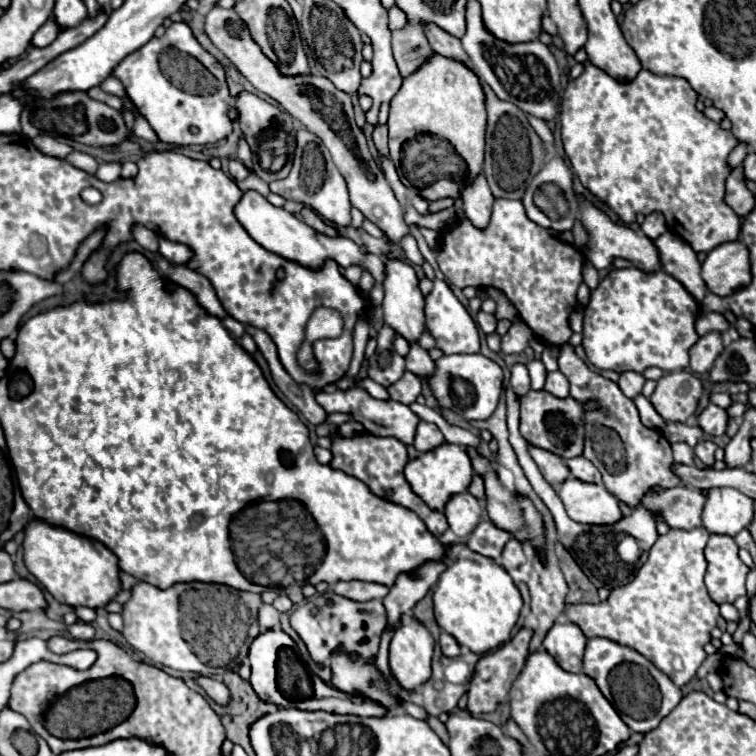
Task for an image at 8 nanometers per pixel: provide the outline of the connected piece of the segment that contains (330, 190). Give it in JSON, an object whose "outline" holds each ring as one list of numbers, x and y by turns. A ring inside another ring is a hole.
{"outline":[[297,134,297,150,293,158,293,168,285,180,275,180,269,184,269,190,299,204,309,204,323,220,335,226,351,226,351,204,347,194,347,184,339,174,337,166,331,160,331,154,323,142,313,134]]}

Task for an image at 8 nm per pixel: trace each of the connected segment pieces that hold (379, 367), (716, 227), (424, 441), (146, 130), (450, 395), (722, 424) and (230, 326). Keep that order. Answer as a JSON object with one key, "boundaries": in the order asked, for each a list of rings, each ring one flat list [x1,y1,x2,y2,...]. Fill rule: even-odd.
{"boundaries":[[[385,324,379,330,375,354,369,358,369,378,383,384,385,388,397,382,405,372,405,360,393,350,395,336,395,330]],[[587,62,583,74,575,80,571,80,563,92,563,100,561,100,561,136,563,136,563,146,565,146,565,152,571,160,571,166,577,174,577,178,581,180,581,184,593,194,597,196,601,202,605,202,625,224,631,224,635,222,637,214,651,214,651,212,661,212,667,220,667,228,681,236,695,252,709,252,713,250,715,246,723,244,723,242,731,242,731,240,737,240,739,236,739,228,741,228,741,222,739,222,739,216,733,212,733,208,725,202,725,178,729,176,731,172,731,166,727,164,727,158,731,154,731,150,737,146,737,138,733,136,731,130,723,130,717,122,709,120,703,112,699,112,695,108,695,102,697,102,697,92,687,84,687,80,683,78,671,78,671,76,655,76,647,70,641,70,637,74,635,80,631,82,617,82,615,78,607,76,607,72,603,72,601,68,593,66,591,62]],[[423,420,419,422,417,434,415,434,415,444,413,444,417,448,417,452,429,452,429,450,441,446,443,442,445,442,445,438,435,424,423,422]],[[135,110,135,116,136,118,133,126,133,134,137,136,137,138,147,140,147,142,157,142,157,136,155,136,155,132,151,130,151,126,147,120,141,116,137,110]],[[451,354,441,356,435,364,437,372,425,382,441,406,461,414,467,420,485,420,491,412,495,412,503,390,503,370,493,360,483,354]],[[709,404,699,416,697,426,707,436,723,436,727,430,727,412,715,404]],[[227,316,227,318,223,320,223,326,231,332,231,336,233,336,235,340,239,340,239,338,245,334,245,326,239,324,237,320,231,320,231,316]]]}

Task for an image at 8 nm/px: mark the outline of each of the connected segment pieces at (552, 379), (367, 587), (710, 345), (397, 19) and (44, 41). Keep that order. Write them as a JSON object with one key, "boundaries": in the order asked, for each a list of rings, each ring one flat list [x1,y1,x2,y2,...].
{"boundaries":[[[549,372,547,374,547,384,545,384,545,390,551,392,553,396,569,396,569,380,565,378,563,372]],[[349,580,349,582,337,582,333,586,333,592,339,596,345,596,349,600,357,602,367,602,373,598,383,598,387,596,389,588,383,584,373,584,373,582,361,582,361,580]],[[709,332,705,336,701,336,691,352,691,370,695,374,707,374,713,368,713,362,717,360,717,356,723,352,723,342,721,342,721,334,719,332]],[[397,6,389,10,389,30,401,30,405,26,405,20,407,18,403,16,403,12,399,12]],[[49,18,47,24,43,24,43,26,33,34,31,46,35,46,35,48,45,48,45,46,49,46,49,44,55,40,57,34,59,34,59,26,55,24,53,18]]]}

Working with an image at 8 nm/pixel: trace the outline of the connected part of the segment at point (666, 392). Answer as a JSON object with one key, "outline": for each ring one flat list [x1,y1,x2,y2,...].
{"outline":[[687,370,667,372,651,394,651,404,665,422,689,422,703,392,701,380]]}

